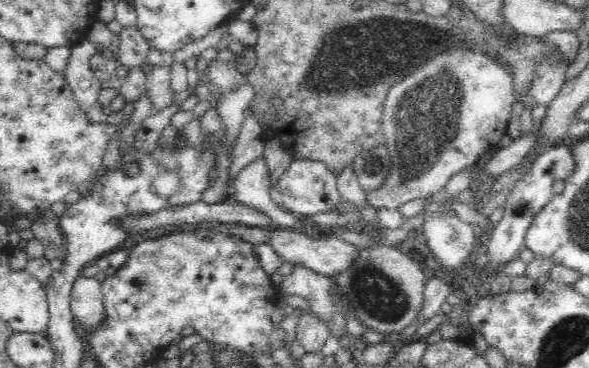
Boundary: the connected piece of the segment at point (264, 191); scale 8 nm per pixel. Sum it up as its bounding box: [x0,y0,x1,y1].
[230,157,308,233]

